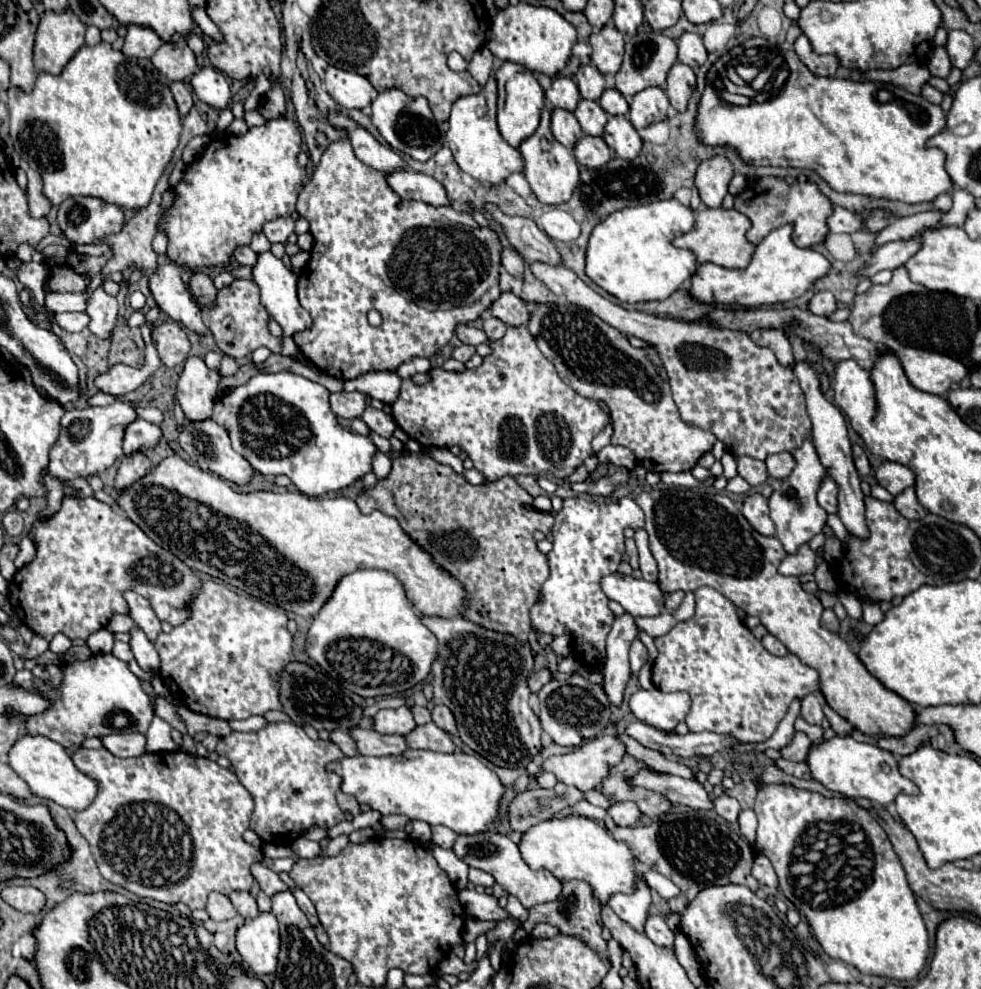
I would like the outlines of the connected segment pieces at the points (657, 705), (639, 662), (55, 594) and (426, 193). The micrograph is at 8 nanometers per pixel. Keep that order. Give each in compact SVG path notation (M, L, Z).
M640 689L630 699L632 713L640 721L662 731L674 731L674 727L686 719L690 705L692 705L692 699L684 691L662 693L658 689L652 689L652 691Z
M636 639L630 647L630 667L632 667L634 677L638 677L644 663L646 663L646 647Z
M66 495L58 513L46 519L36 519L28 535L36 545L36 557L32 563L16 571L14 579L10 581L8 599L20 621L46 641L52 641L56 633L64 633L68 639L88 639L94 631L106 627L112 615L128 615L128 605L124 599L126 591L136 591L138 595L146 597L156 617L176 627L190 617L190 605L202 589L202 581L196 571L186 567L176 557L166 561L164 549L146 537L138 525L94 497Z
M398 169L392 173L386 173L386 183L394 193L398 193L406 201L422 201L434 207L448 205L444 187L436 179L424 173L416 173L412 169L406 169L406 171Z

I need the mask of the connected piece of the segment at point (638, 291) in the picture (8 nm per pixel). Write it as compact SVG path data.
M676 199L656 201L650 205L638 207L624 207L612 215L608 215L602 223L598 223L588 239L586 249L586 275L600 285L604 291L614 295L624 303L638 303L638 301L658 301L670 297L684 281L692 277L696 271L696 257L688 249L678 249L672 245L670 239L680 237L682 233L694 229L694 215L688 207L678 203Z

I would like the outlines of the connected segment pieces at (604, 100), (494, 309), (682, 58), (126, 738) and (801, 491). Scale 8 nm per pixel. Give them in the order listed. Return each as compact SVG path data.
M606 89L602 93L602 97L598 99L598 103L602 105L602 109L606 109L606 113L610 115L624 115L628 113L628 103L624 99L624 95L618 89Z
M510 291L502 293L502 295L490 305L488 311L490 311L492 317L504 321L506 325L514 325L514 327L526 325L528 317L530 317L530 311L526 309L526 303L524 303L520 297L516 297L514 293L510 293Z
M682 33L678 39L678 61L690 65L692 69L700 67L706 61L706 47L702 45L702 39L698 33Z
M114 733L114 735L106 735L102 737L102 745L116 757L138 757L142 753L146 753L144 749L144 735L140 733Z
M808 439L800 449L796 449L794 453L796 459L796 467L794 471L776 485L774 493L768 499L770 505L770 519L774 521L776 527L776 539L784 545L786 553L796 553L800 545L808 543L816 533L822 531L822 525L826 523L826 511L816 503L816 491L820 481L826 475L826 469L822 467L822 463L818 461L818 455L814 453L814 445Z

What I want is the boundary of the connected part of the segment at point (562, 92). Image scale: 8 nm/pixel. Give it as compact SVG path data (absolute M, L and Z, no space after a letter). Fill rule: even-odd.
M554 77L552 87L546 91L546 99L552 103L552 107L560 107L566 111L574 111L574 105L578 105L578 87L568 77Z

